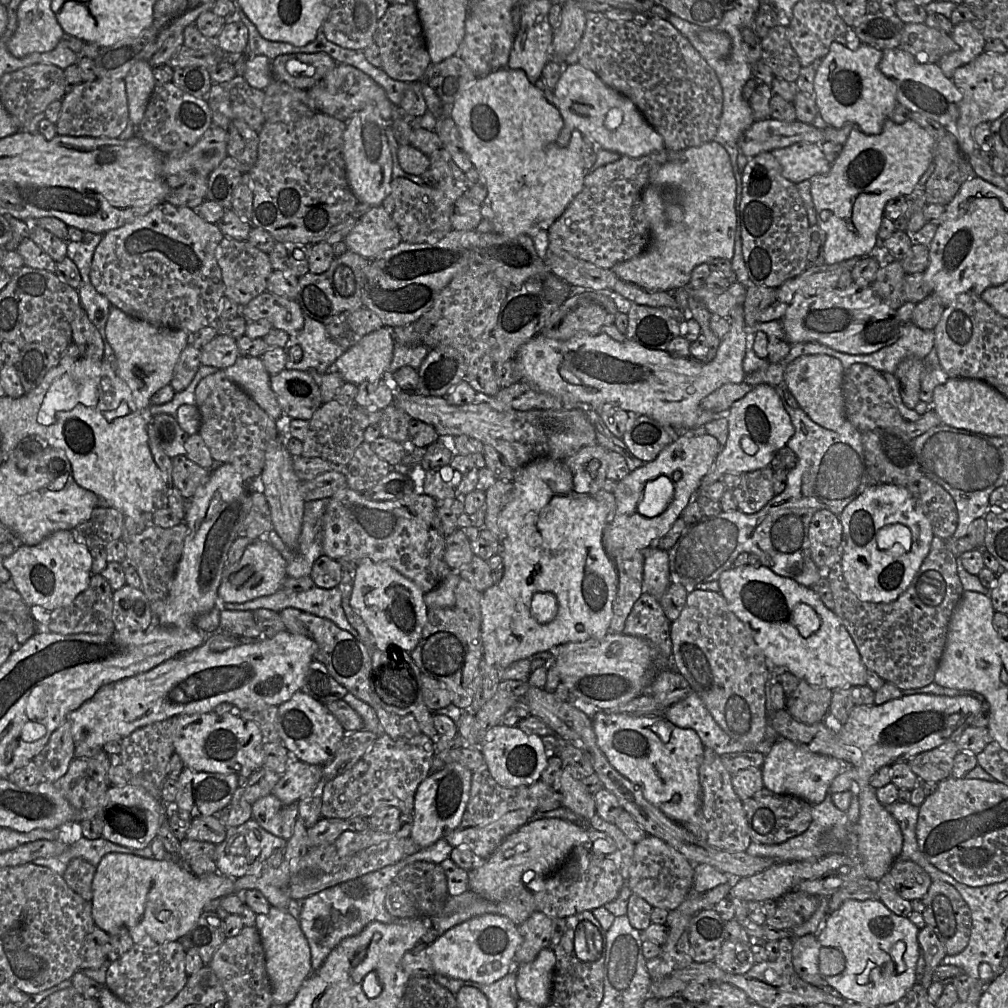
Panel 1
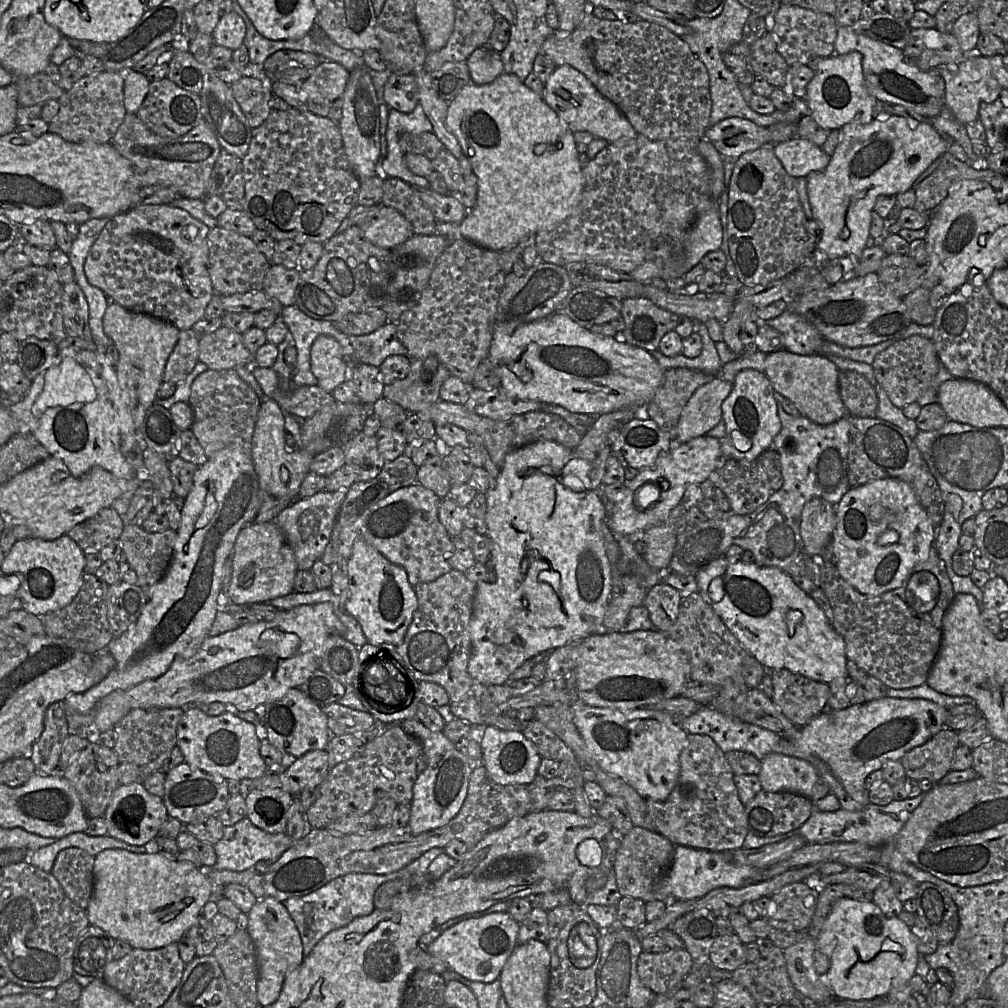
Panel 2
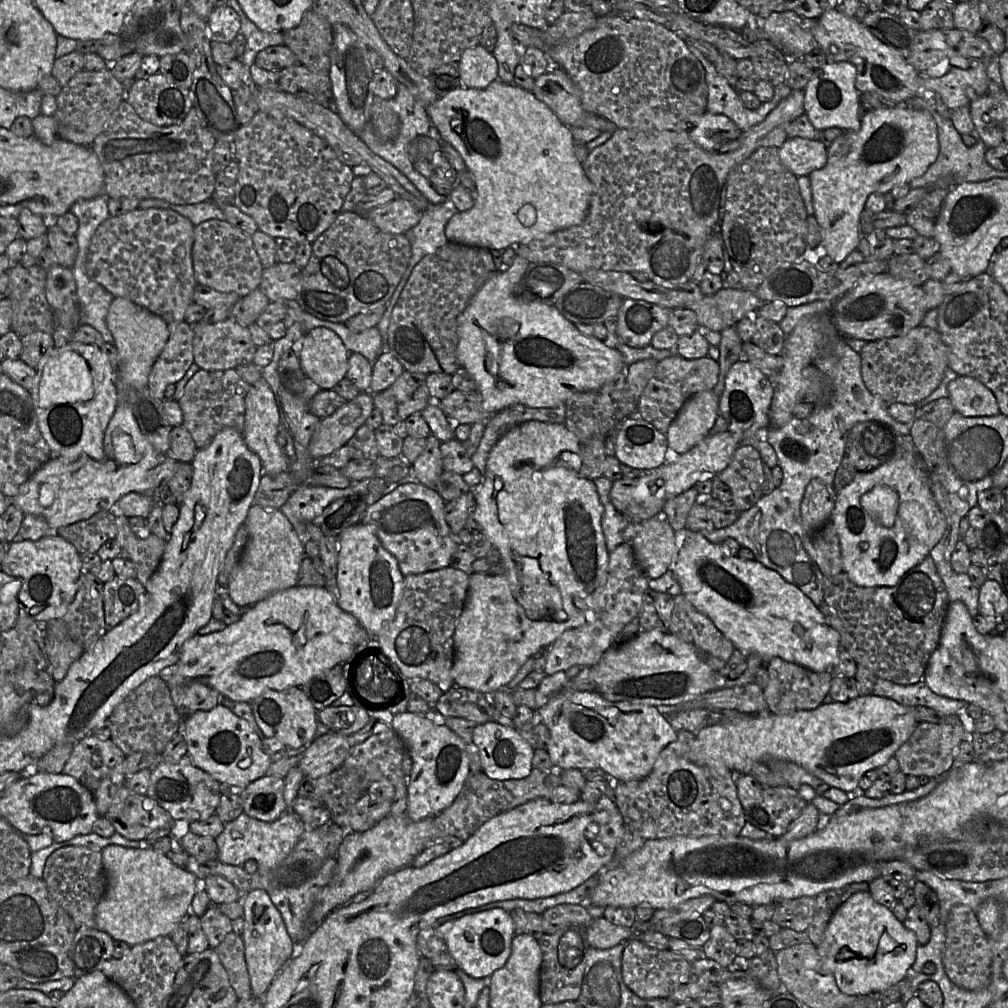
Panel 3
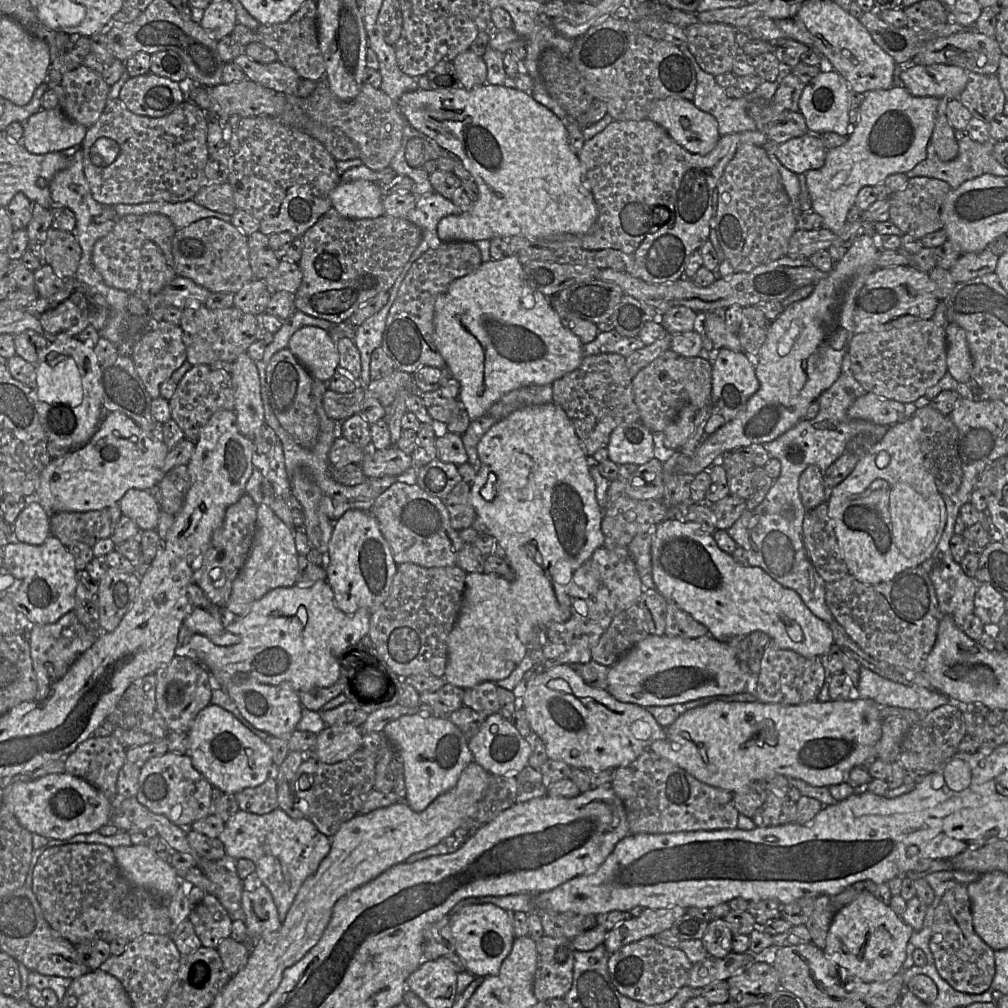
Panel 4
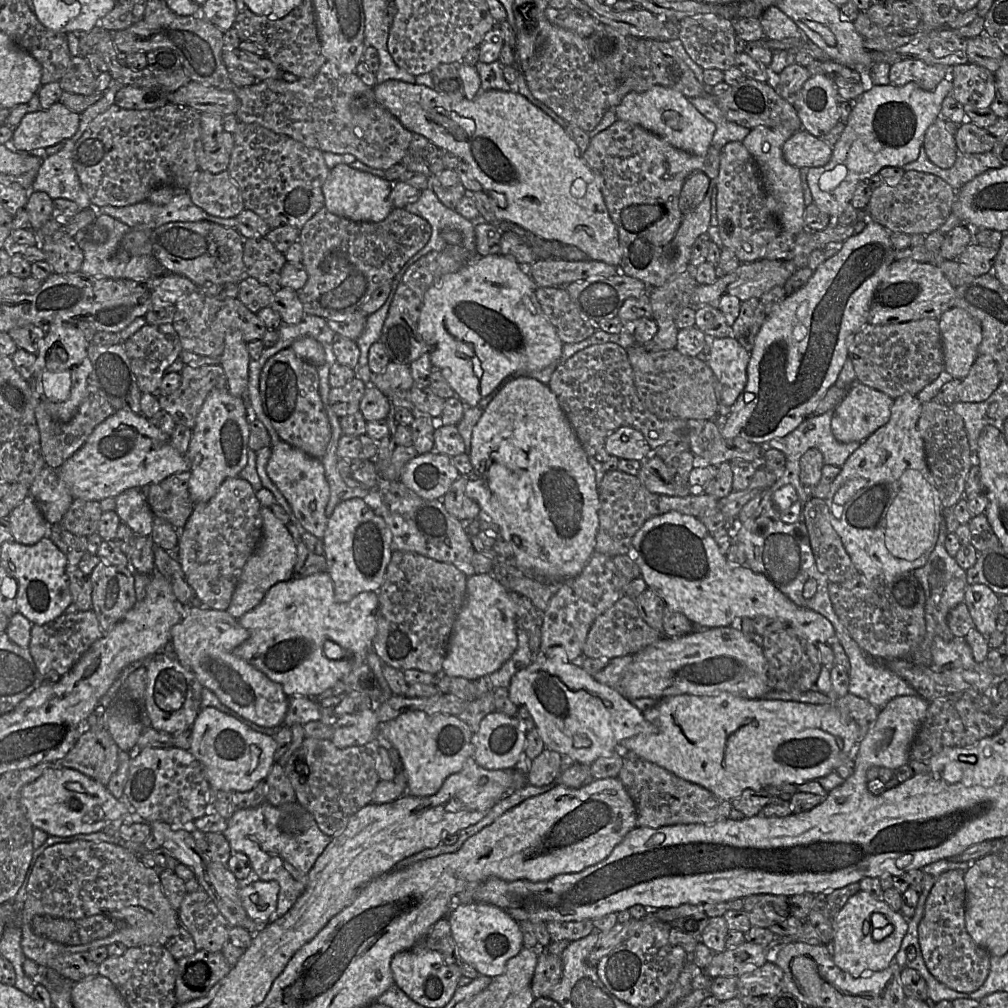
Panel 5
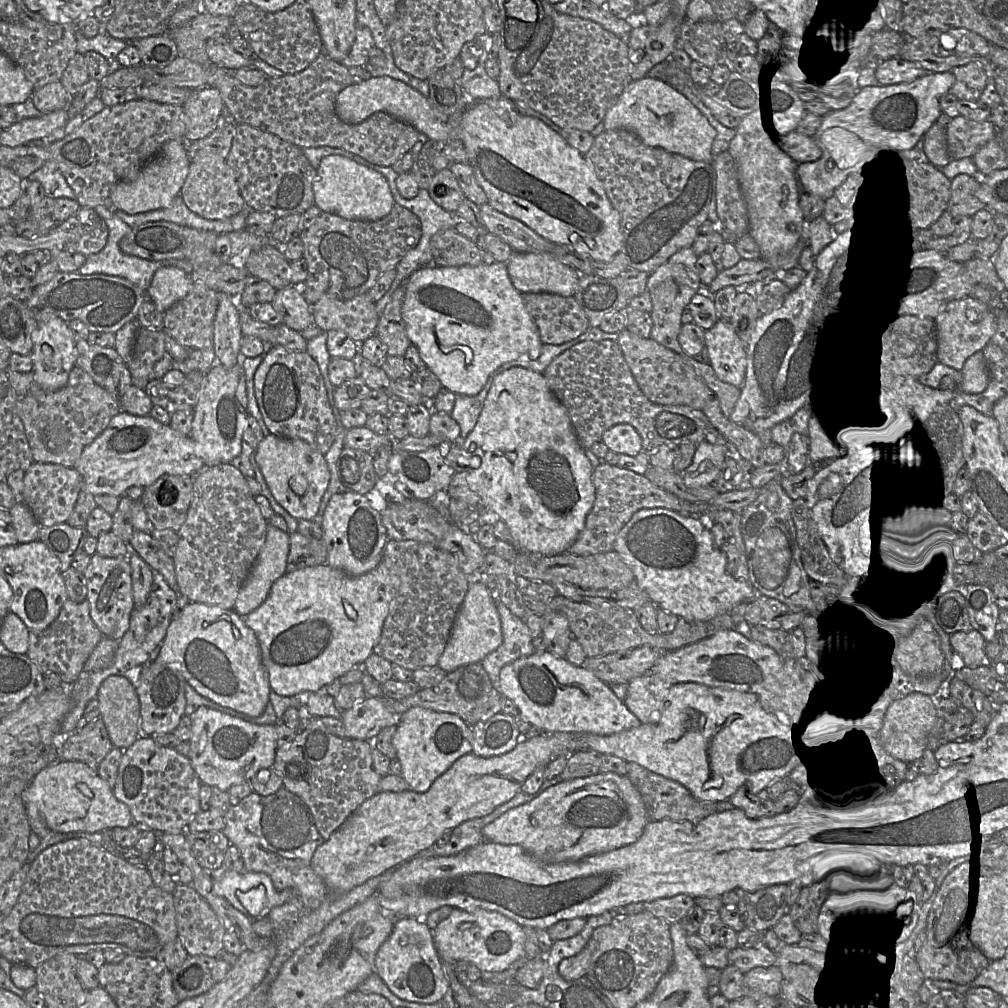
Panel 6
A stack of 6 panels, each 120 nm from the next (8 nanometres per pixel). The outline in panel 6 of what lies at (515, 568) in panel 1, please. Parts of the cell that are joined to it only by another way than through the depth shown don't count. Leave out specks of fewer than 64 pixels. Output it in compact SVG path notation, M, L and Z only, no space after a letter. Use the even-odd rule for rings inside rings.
M516 366L497 375L484 401L478 421L474 429L465 439L462 450L463 456L466 457L466 468L464 470L466 481L470 489L479 495L480 506L485 510L495 512L507 525L513 538L517 540L522 547L529 552L547 556L568 552L571 545L584 529L586 517L591 511L595 501L595 487L592 481L594 468L585 455L585 450L589 449L584 449L581 446L566 408L551 391L542 373ZM482 581L468 586L463 603L456 615L447 644L438 660L438 666L449 673L461 666L480 663L489 653L502 643L499 614L491 591Z

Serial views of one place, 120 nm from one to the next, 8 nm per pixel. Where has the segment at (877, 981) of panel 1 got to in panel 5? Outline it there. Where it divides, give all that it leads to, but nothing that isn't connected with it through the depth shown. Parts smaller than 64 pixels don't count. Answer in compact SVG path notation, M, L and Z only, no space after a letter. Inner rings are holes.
M859 891L848 899L835 918L830 943L833 960L839 968L855 978L882 971L894 962L907 930L908 920L902 913L893 910L884 899L878 899L866 891ZM873 913L882 913L893 926L893 931L879 941L874 940L871 934L870 918Z

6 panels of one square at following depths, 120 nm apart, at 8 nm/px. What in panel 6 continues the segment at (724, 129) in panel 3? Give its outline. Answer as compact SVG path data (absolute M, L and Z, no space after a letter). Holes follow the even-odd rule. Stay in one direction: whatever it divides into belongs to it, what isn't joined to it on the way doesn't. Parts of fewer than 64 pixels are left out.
M651 77L631 81L616 103L607 111L602 123L605 130L626 129L649 147L664 149L694 161L711 163L715 129L702 113L669 84Z

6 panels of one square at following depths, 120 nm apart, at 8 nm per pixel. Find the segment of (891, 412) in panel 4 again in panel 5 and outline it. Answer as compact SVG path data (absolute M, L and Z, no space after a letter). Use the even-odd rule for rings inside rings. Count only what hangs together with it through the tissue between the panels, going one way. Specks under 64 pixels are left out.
M860 382L848 389L834 409L831 430L839 442L863 442L889 421L894 399Z

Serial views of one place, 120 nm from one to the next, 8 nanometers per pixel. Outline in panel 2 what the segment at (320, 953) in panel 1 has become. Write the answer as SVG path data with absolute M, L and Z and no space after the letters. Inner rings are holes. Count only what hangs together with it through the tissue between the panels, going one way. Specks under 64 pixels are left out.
M431 848L405 867L389 874L349 873L331 880L305 896L283 901L282 904L299 932L303 956L307 957L316 944L329 932L348 925L357 917L371 914L375 910L373 896L381 884L412 873L427 873L430 863L443 852L443 848Z

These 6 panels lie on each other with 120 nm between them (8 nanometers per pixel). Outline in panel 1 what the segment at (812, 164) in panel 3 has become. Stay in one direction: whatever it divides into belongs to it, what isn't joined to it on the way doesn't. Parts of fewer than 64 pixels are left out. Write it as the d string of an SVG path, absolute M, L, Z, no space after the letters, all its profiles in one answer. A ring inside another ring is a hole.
M799 142L771 151L783 177L797 184L816 175L826 175L831 167L819 144Z

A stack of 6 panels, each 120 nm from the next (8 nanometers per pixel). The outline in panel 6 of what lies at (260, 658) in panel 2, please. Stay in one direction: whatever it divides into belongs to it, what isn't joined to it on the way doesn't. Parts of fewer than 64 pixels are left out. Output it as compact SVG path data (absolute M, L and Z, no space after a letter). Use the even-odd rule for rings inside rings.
M383 561L372 571L360 576L348 575L328 564L306 567L281 576L272 585L265 601L243 617L245 625L252 629L258 639L271 690L286 697L316 692L362 664L380 639L396 594L397 577L389 572Z

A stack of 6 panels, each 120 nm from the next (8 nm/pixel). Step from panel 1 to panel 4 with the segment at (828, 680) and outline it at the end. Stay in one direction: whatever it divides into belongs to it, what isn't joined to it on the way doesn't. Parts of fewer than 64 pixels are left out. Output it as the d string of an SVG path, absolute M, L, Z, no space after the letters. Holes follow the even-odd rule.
M670 518L652 530L652 578L656 590L667 600L703 624L709 635L719 641L739 639L754 631L766 633L778 647L789 649L805 657L821 657L834 643L829 624L816 617L792 589L785 588L763 569L739 564L730 554L723 552L700 524Z

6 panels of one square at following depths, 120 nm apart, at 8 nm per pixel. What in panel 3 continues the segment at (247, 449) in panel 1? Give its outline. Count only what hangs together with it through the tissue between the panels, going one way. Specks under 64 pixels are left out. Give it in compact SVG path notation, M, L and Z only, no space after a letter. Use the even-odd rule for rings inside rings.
M200 369L188 381L178 401L183 412L182 426L191 434L198 449L208 447L214 437L225 428L243 433L245 426L245 398L251 385L235 369L205 371Z

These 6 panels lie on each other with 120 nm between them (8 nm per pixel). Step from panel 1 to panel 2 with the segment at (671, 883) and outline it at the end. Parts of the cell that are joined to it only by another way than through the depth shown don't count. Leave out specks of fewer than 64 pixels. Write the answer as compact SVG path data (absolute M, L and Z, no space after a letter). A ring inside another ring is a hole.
M633 827L621 839L613 863L617 888L622 897L632 897L650 902L656 900L656 884L667 873L674 856L675 845L657 832Z

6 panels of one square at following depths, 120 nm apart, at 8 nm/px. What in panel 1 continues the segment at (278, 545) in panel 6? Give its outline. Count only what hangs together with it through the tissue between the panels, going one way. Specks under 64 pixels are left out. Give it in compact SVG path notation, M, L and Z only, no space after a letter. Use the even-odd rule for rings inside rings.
M262 537L246 547L237 563L234 565L226 564L218 588L218 598L223 603L244 603L272 595L282 587L286 577L286 561L266 537Z

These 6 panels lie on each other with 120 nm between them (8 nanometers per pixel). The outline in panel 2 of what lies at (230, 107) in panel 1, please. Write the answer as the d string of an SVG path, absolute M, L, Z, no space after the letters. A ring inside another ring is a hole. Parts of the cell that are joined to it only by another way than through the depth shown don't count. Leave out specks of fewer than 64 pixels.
M242 74L230 88L250 128L261 125L272 109L273 95L267 81Z

